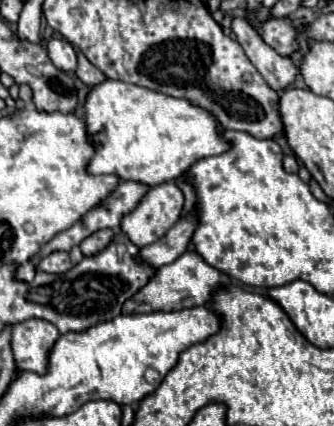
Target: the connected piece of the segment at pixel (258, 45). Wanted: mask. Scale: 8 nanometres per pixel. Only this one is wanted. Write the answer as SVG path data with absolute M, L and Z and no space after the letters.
M233 17L231 29L237 35L237 41L243 47L247 59L257 67L269 87L281 91L293 83L297 67L289 57L281 57L279 53L275 53L243 17Z

